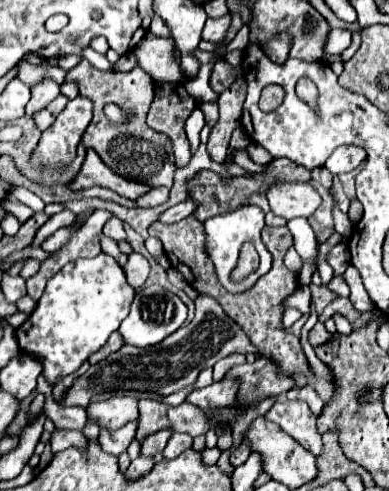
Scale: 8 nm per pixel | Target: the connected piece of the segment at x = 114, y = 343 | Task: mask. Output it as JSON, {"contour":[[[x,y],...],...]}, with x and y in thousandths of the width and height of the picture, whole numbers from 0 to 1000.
{"contour":[[[296,674],[285,686],[280,686],[280,695],[249,715],[249,719],[239,719],[234,727],[229,727],[229,739],[234,743],[244,743],[244,739],[254,739],[254,735],[265,735],[270,727],[280,727],[285,719],[296,719],[296,715],[306,715],[311,707],[316,707],[316,686],[311,686],[311,678],[306,674]]]}

